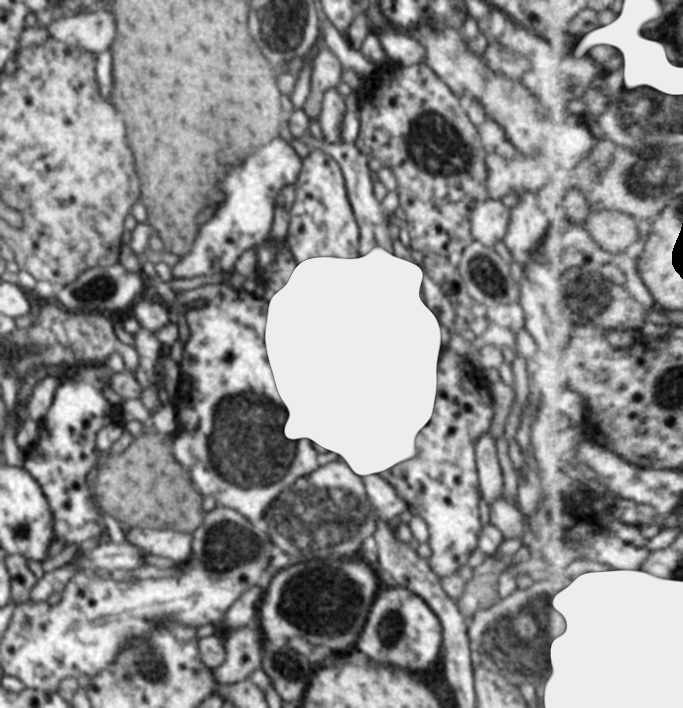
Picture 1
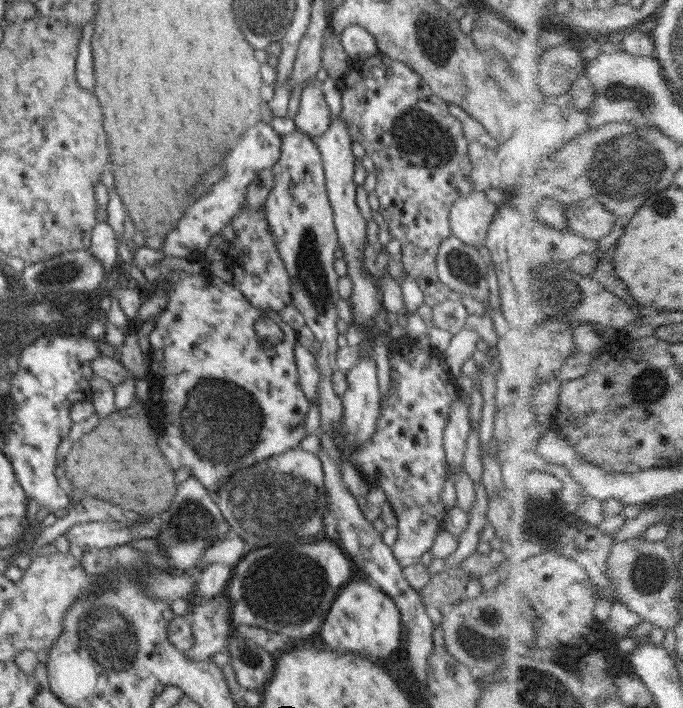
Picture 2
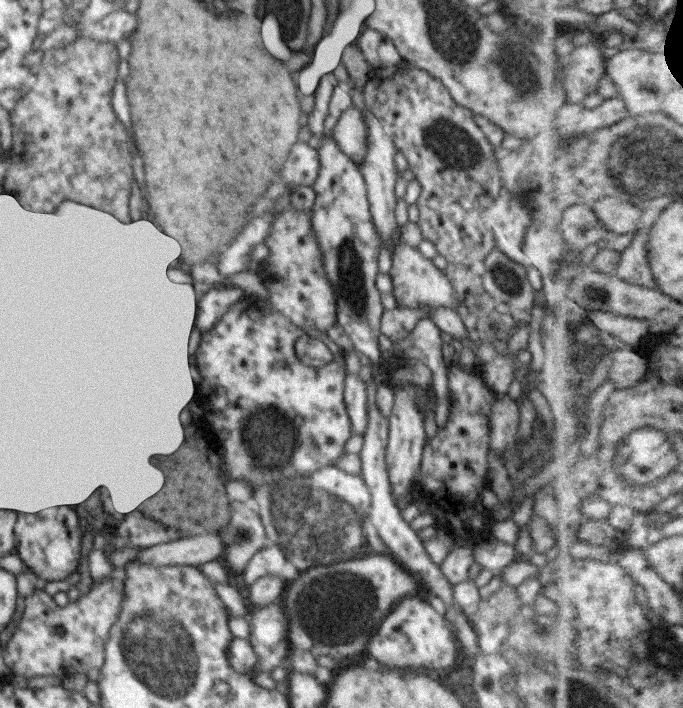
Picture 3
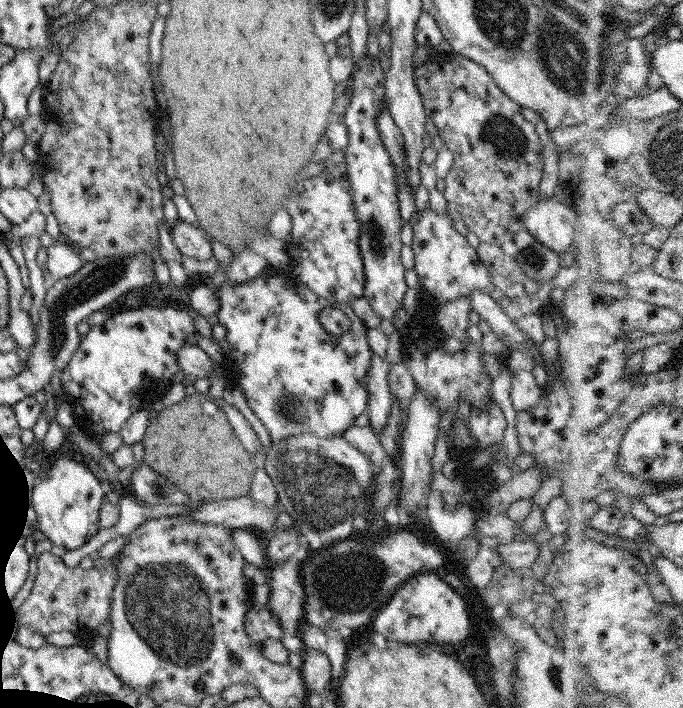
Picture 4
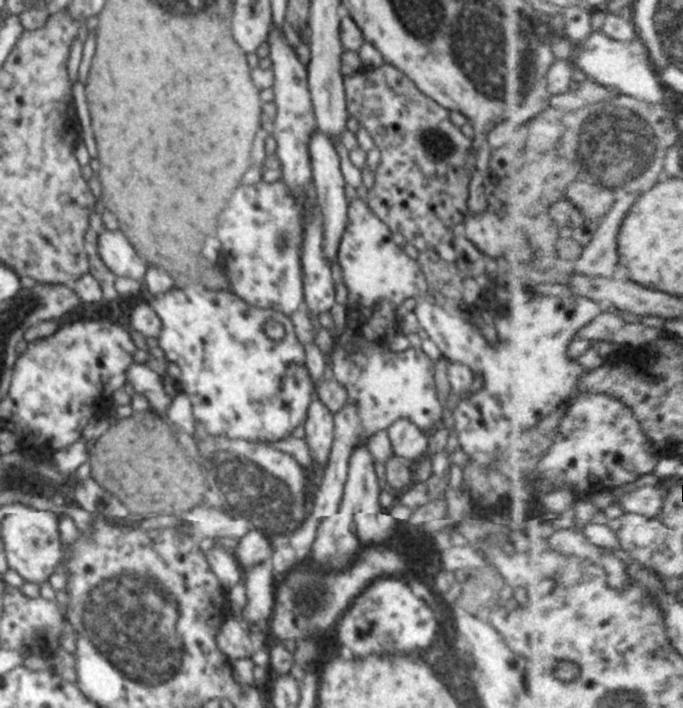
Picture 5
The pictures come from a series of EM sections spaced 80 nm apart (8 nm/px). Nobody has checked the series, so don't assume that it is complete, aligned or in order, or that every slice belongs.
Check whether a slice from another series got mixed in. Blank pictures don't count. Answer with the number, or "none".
none

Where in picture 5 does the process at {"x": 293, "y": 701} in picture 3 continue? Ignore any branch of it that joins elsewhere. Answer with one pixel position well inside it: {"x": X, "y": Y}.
{"x": 286, "y": 695}

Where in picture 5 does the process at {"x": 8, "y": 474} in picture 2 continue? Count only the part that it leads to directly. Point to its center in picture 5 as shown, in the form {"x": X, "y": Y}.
{"x": 34, "y": 549}

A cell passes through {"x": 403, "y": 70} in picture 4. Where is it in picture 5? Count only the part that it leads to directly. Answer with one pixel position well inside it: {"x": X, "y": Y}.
{"x": 327, "y": 88}

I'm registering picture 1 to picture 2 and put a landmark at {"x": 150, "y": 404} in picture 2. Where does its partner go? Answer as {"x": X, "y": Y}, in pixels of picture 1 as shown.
{"x": 185, "y": 422}

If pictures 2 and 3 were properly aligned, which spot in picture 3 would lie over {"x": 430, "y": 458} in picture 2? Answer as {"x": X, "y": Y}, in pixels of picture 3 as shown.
{"x": 474, "y": 472}

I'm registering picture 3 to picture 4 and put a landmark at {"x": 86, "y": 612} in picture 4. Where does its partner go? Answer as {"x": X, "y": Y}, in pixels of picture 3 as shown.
{"x": 77, "y": 648}

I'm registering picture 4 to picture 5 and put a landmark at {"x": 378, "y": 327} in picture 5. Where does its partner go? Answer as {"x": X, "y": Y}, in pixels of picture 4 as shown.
{"x": 445, "y": 321}

